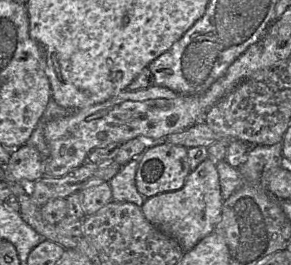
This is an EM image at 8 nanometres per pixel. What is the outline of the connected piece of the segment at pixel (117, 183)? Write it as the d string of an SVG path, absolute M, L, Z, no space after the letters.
M145 151L122 166L121 170L109 181L114 201L131 202L141 207L147 199L138 192L136 187L136 172L144 154Z

